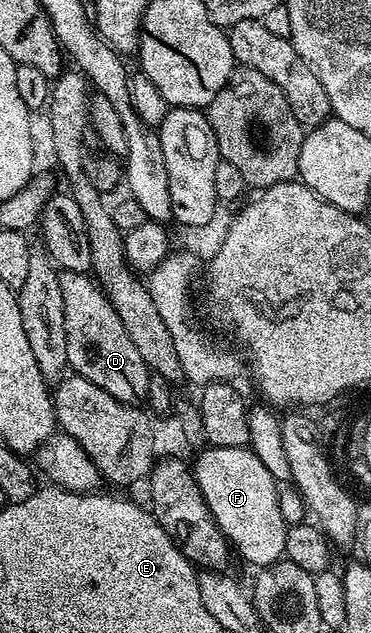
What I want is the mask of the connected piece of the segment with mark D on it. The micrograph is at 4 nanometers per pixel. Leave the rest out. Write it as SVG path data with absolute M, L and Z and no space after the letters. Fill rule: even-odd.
M63 271L58 283L64 301L69 369L104 388L114 399L130 405L141 403L148 395L151 373L101 287L89 275L70 271Z

